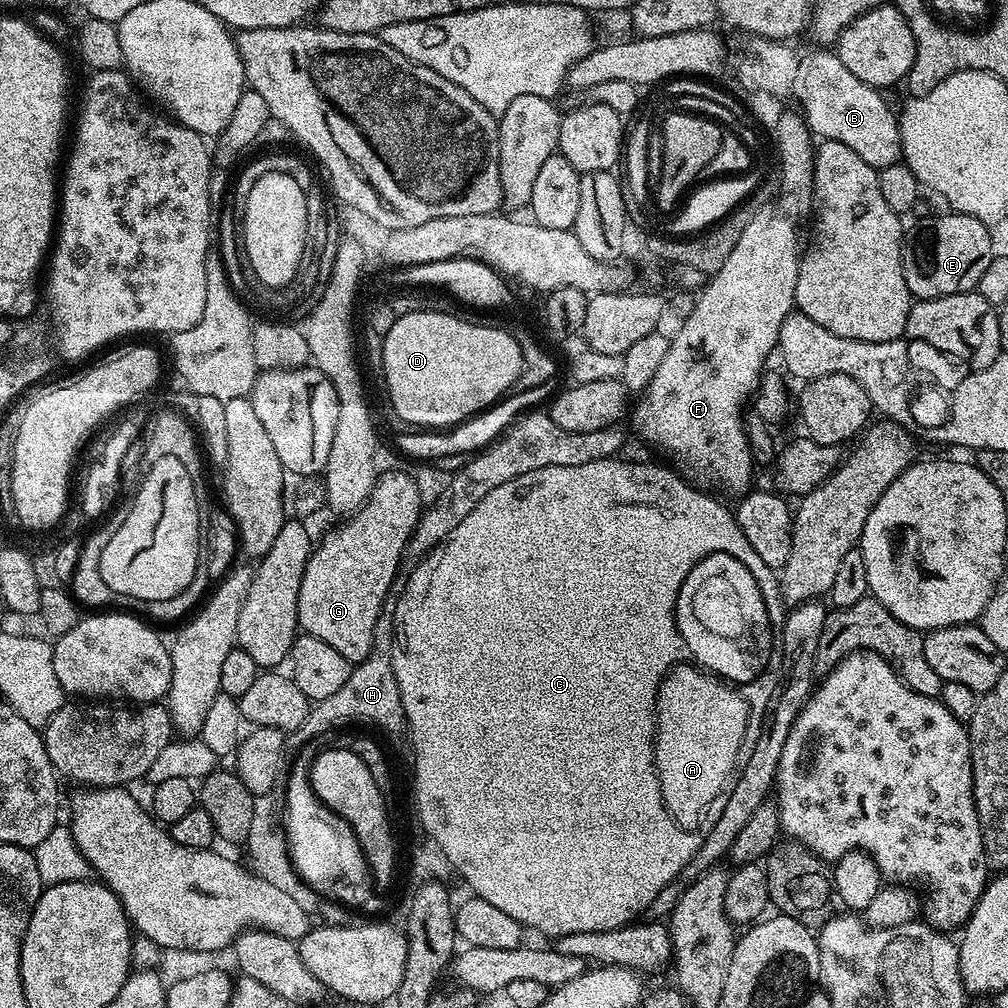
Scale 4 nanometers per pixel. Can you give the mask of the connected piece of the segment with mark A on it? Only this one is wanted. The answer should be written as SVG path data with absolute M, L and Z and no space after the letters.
M681 662L669 671L656 696L656 773L670 818L674 818L682 830L695 832L701 827L700 823L705 823L714 798L729 787L737 771L738 746L742 746L748 725L748 701L723 679L699 667L686 665Z

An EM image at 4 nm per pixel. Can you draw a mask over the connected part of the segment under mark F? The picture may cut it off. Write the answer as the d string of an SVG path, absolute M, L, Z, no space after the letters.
M768 206L761 207L750 226L742 230L742 238L738 238L730 258L726 258L723 266L703 285L692 313L685 318L676 337L671 337L666 358L662 358L654 378L637 399L641 400L636 404L632 420L645 445L661 448L682 467L700 476L709 472L722 487L732 492L743 493L749 487L747 484L751 485L754 480L754 461L740 407L747 400L749 403L750 397L760 387L760 377L766 368L764 356L777 351L779 328L796 303L801 259L802 244L800 248L795 222Z

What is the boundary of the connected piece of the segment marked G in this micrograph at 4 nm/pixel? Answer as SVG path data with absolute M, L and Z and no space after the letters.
M404 470L383 473L363 508L347 517L341 523L344 525L334 529L321 544L319 541L312 549L312 557L306 562L302 586L298 590L299 627L307 635L322 638L322 642L334 646L334 650L338 650L338 654L342 654L342 658L349 660L353 666L361 664L374 650L376 623L386 608L384 599L396 580L396 571L401 571L404 548L420 521L421 511L422 501L413 475L404 473Z

